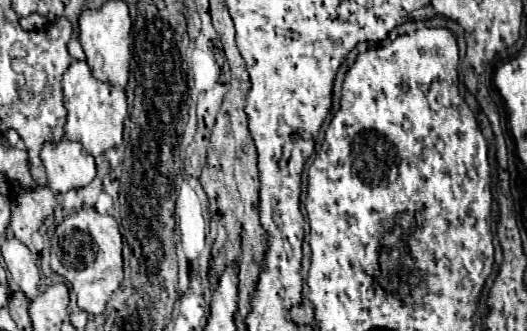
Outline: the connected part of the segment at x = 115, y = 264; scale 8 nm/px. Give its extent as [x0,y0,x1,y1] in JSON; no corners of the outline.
[51,205,123,315]

